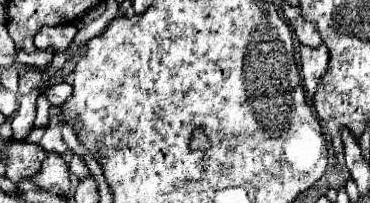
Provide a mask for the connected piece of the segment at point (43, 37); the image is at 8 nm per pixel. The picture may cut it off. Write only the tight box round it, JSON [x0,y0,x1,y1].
[34,24,76,54]

